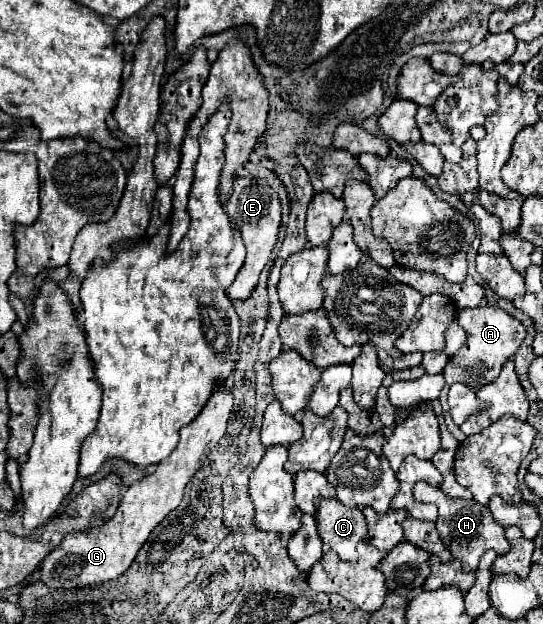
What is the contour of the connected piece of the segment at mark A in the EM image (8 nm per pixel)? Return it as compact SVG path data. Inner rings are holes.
M484 305L484 307L470 307L470 309L460 309L458 311L458 323L460 327L466 331L466 343L448 359L448 365L444 367L444 377L446 377L446 385L439 396L443 409L444 423L448 427L448 431L462 443L466 439L466 435L460 431L458 425L452 423L449 415L449 405L447 402L450 385L460 381L472 387L482 387L490 381L494 381L494 377L498 377L502 365L518 351L518 347L522 345L522 341L526 339L526 327L514 319L512 315L508 315L504 309L500 307L492 307L492 305Z

